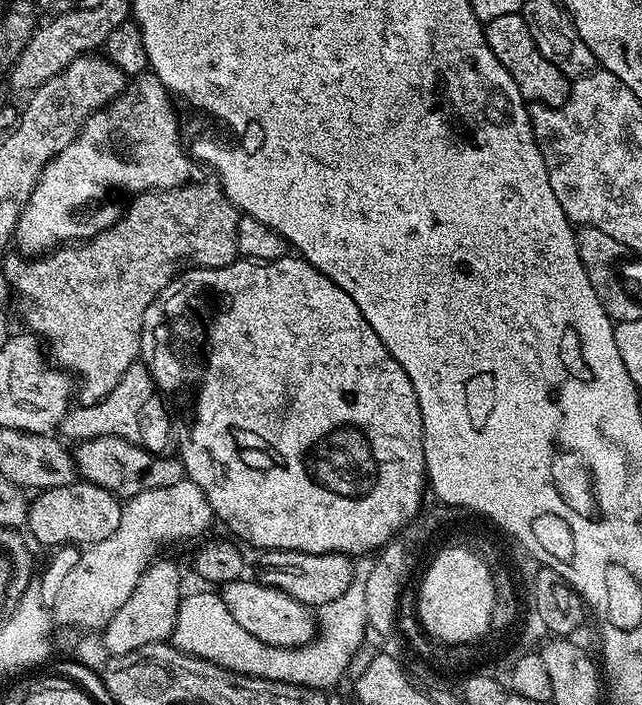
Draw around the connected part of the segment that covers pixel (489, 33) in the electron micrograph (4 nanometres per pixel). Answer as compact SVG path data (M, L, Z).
M520 12L502 14L502 18L487 21L484 24L484 37L490 50L494 50L494 58L498 58L502 66L506 66L510 78L514 78L526 102L544 104L547 108L557 108L566 102L570 87L569 77L564 76L562 70L558 70L558 66L550 62L550 58L542 58L542 50L538 50L534 38L530 38L528 27Z

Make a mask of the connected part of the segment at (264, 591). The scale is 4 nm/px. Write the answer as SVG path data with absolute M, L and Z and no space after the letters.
M241 578L225 584L218 595L242 630L275 648L300 648L311 643L318 631L318 620L311 607L290 598L290 594L282 590L261 584L255 578Z

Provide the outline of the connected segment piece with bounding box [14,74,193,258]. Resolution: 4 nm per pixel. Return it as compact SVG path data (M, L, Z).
M141 74L141 75L139 75L139 76L137 76L137 77L135 77L135 80L134 80L134 83L133 83L133 84L136 84L136 85L134 85L134 86L133 86L133 88L132 88L132 92L131 92L131 88L130 88L130 90L128 90L128 91L125 91L125 92L124 92L124 93L123 93L123 94L121 94L121 95L119 95L119 96L117 96L117 97L116 97L116 99L115 99L115 100L111 100L111 102L109 102L109 104L107 104L107 105L105 105L105 107L104 107L104 108L100 108L100 109L99 109L99 110L98 110L98 111L97 111L97 112L94 112L94 113L92 113L92 114L90 114L90 116L89 116L89 117L88 117L88 118L86 118L86 122L85 122L85 123L84 123L84 125L83 125L83 126L82 126L82 127L81 127L81 128L80 128L80 133L78 133L78 135L76 135L76 137L74 137L74 139L73 139L73 140L72 140L72 141L71 141L71 142L70 142L70 146L66 146L66 147L65 147L65 148L64 148L64 149L63 149L63 150L62 150L62 151L60 151L60 153L58 153L58 155L56 155L56 157L54 157L54 158L53 158L53 159L52 159L52 161L51 161L51 162L49 162L49 163L48 163L48 165L47 165L47 166L46 166L46 167L45 167L45 168L44 168L44 169L43 169L43 170L42 170L42 174L41 174L41 175L40 175L40 181L38 181L38 183L37 183L37 184L36 184L36 185L35 185L35 186L34 186L34 190L33 190L33 191L32 191L32 193L31 193L31 194L30 194L30 198L29 198L29 199L28 199L28 205L26 205L26 207L24 207L24 209L23 209L23 210L22 210L22 214L21 214L21 215L20 215L20 217L19 217L19 218L18 218L18 222L17 222L17 223L16 223L16 233L15 233L15 235L14 235L14 244L15 244L15 247L17 247L17 246L18 246L18 247L20 247L20 248L21 248L21 249L20 249L20 248L17 248L17 249L19 249L19 251L20 251L20 252L21 252L21 253L23 253L23 255L24 255L24 256L25 256L25 257L28 257L28 258L35 258L35 257L37 257L37 256L39 256L39 255L41 255L41 254L43 254L43 253L45 253L45 252L50 252L50 251L52 251L52 249L53 249L53 248L58 248L58 247L61 247L61 246L63 246L63 245L66 245L66 244L71 244L71 243L73 243L73 242L83 242L83 241L85 241L85 240L92 240L92 239L94 239L94 237L96 237L96 236L97 236L97 235L98 235L98 234L102 234L102 233L103 233L103 232L105 232L105 231L106 231L106 229L107 229L107 228L109 228L109 227L110 227L110 226L114 226L114 225L115 225L115 224L116 224L116 222L117 222L117 220L119 220L119 219L120 219L120 217L121 217L121 215L122 215L122 203L121 203L121 204L120 204L120 199L122 199L122 198L123 198L123 196L124 196L124 192L132 192L132 193L131 193L131 194L139 194L139 193L142 193L142 192L154 192L154 191L157 191L157 190L163 190L163 189L166 189L166 188L181 188L181 186L182 186L182 185L183 185L183 184L186 184L186 183L189 183L189 181L191 181L191 180L192 180L192 179L193 179L193 176L192 176L192 164L193 164L193 161L192 161L192 160L191 160L191 159L190 159L190 156L189 156L189 160L190 160L190 161L188 161L188 156L187 156L187 154L186 154L186 153L184 153L184 148L183 148L183 146L182 146L182 145L180 145L180 124L179 124L179 122L178 122L178 121L176 121L176 108L175 108L175 106L174 106L174 105L172 105L172 103L174 103L174 100L173 100L173 97L172 97L172 96L171 96L171 95L170 95L170 93L169 93L169 91L168 91L168 89L167 89L167 88L165 88L165 87L164 87L164 83L162 83L162 81L161 81L161 80L159 80L159 79L158 79L158 77L156 77L156 76L153 76L153 75L151 75L151 74Z

